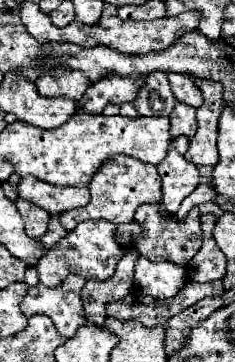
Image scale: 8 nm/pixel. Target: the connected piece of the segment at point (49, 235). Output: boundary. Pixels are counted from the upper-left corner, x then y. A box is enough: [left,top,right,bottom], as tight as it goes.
[39,215,67,249]

